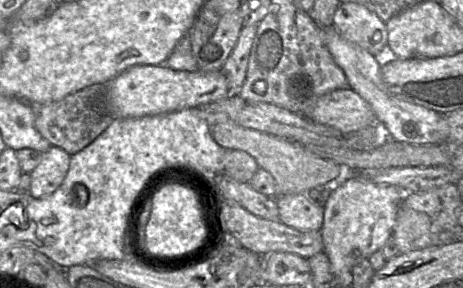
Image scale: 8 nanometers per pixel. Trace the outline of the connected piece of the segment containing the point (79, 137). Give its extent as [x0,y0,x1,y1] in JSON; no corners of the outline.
[35,85,113,155]

